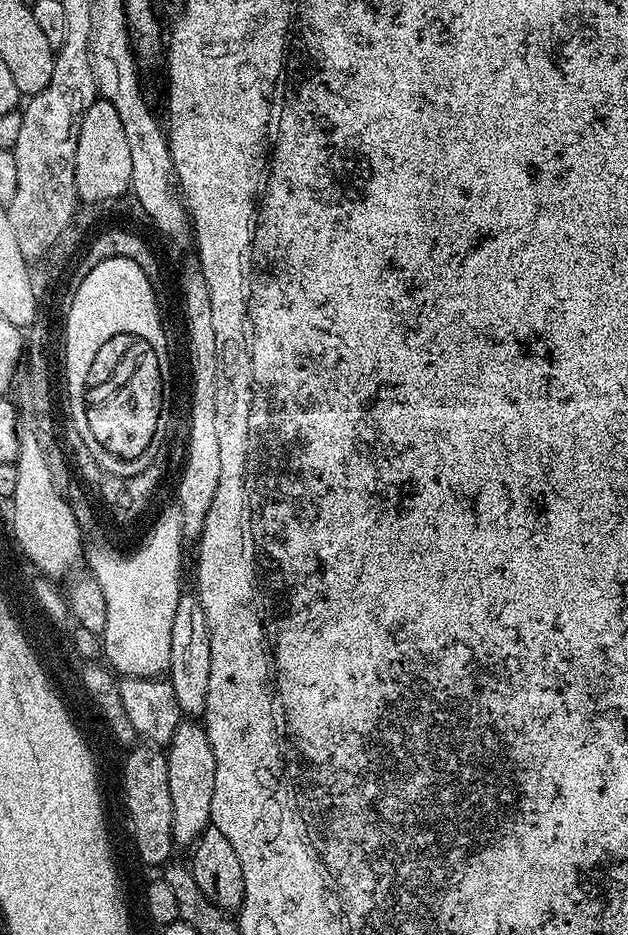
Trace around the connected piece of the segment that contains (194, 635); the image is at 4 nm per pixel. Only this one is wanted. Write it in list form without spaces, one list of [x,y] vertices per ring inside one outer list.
[[[181,595],[178,610],[174,610],[174,631],[170,634],[170,666],[166,679],[172,685],[174,698],[178,698],[181,713],[185,717],[196,718],[203,713],[206,694],[210,690],[210,634],[200,597],[191,595]]]

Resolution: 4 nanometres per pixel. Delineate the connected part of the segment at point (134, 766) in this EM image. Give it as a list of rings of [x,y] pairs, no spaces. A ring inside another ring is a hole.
[[[136,746],[129,752],[132,753],[124,760],[124,800],[128,803],[128,816],[132,819],[132,840],[142,863],[163,866],[173,859],[174,851],[174,810],[170,806],[170,782],[166,775],[168,758],[156,746]]]

